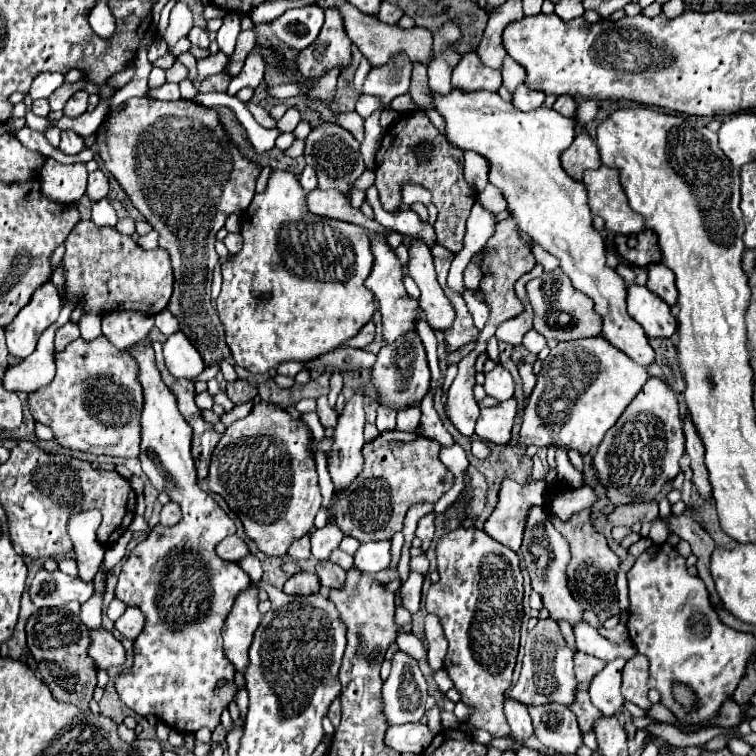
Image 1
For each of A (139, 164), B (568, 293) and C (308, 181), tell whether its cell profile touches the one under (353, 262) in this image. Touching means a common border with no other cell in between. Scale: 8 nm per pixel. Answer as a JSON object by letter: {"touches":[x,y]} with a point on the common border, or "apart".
{"A":{"touches":[222,324]},"B":"apart","C":{"touches":[301,185]}}

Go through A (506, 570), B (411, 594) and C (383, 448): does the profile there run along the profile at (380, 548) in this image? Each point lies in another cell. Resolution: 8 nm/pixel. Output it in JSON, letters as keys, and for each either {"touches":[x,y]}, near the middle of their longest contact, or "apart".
{"A":"apart","B":"apart","C":{"touches":[375,540]}}

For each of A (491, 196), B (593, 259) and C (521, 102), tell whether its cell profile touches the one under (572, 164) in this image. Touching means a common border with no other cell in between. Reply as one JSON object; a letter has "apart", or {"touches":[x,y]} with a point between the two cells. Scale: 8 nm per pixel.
{"A":"apart","B":{"touches":[560,159]},"C":"apart"}

